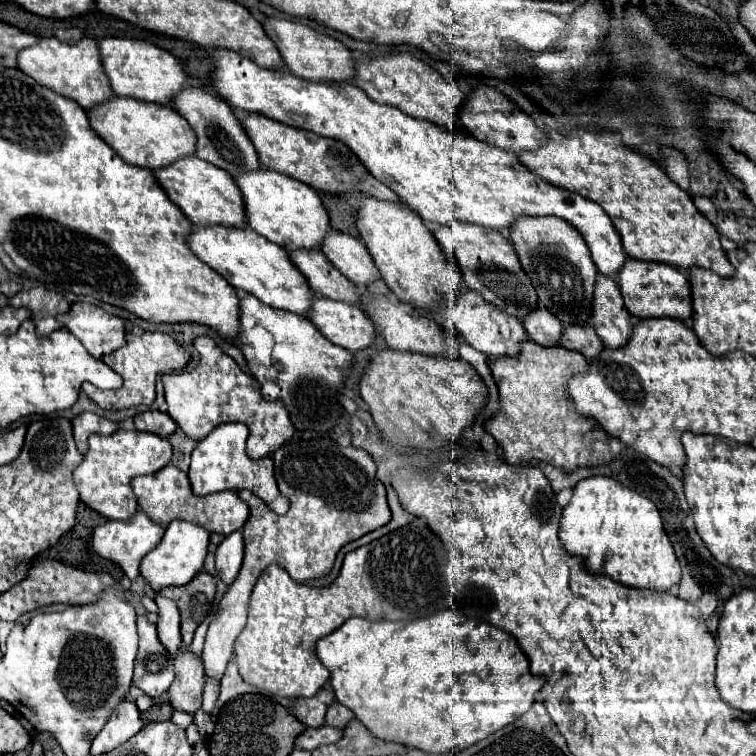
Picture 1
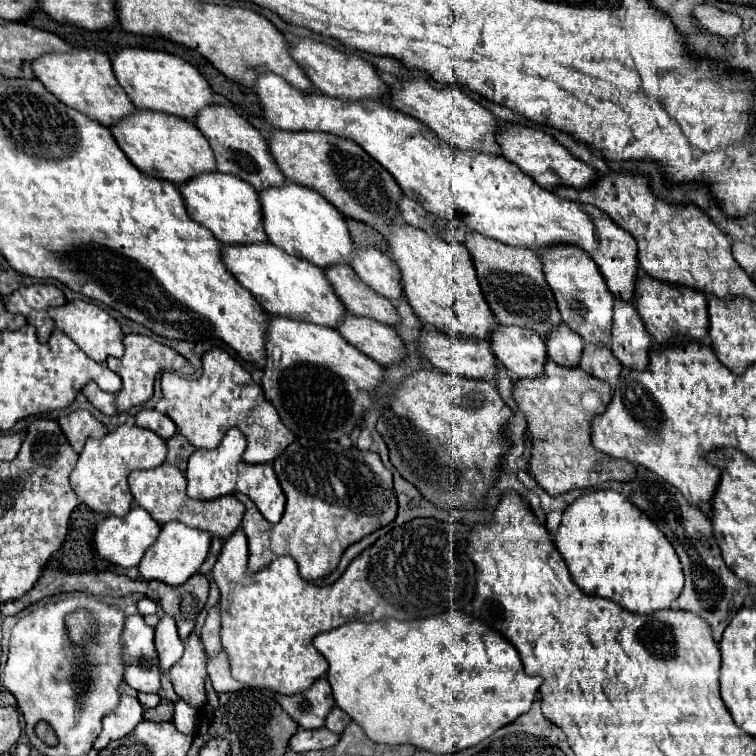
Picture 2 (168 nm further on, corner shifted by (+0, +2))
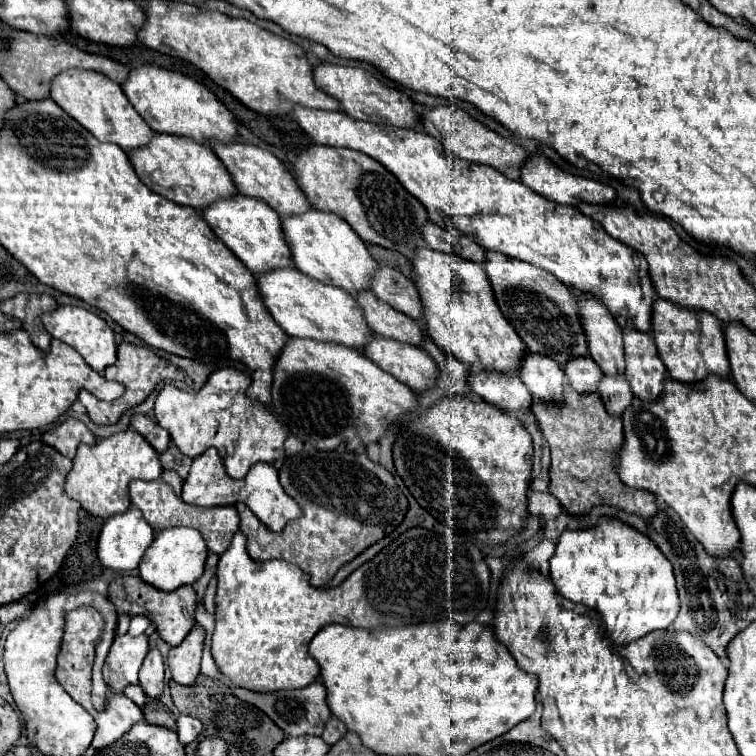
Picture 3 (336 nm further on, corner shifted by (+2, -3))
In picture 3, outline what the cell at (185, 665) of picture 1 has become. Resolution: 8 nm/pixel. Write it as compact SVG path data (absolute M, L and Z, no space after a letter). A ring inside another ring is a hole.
M201 627L191 629L191 633L185 637L185 641L169 651L169 669L173 673L173 681L179 685L191 687L195 685L195 679L199 675L199 663L201 663L201 651L203 651L203 639L205 633Z

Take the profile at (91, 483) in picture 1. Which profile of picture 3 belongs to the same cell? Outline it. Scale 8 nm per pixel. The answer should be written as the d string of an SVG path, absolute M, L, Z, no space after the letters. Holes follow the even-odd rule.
M133 429L115 433L95 445L79 445L77 455L73 459L73 469L67 475L65 491L81 503L85 511L95 517L109 519L117 513L125 513L131 505L127 495L127 485L131 479L157 479L163 467L159 461L159 453L147 443L143 435Z

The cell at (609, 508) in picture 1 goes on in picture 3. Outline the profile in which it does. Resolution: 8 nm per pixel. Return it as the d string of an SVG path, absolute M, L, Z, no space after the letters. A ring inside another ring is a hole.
M601 515L597 525L589 529L563 531L549 563L551 563L551 577L555 577L559 593L563 593L563 597L575 603L583 603L589 609L597 609L607 625L607 635L617 645L639 639L655 629L667 629L679 613L675 575L667 557L663 557L663 553L657 549L655 543L649 541L645 533L639 533L635 527L623 523L613 515Z

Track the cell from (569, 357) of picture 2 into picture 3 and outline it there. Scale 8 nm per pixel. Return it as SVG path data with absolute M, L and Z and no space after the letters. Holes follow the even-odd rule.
M571 357L565 365L563 371L571 383L571 387L579 393L597 393L599 377L603 375L599 365L589 357Z

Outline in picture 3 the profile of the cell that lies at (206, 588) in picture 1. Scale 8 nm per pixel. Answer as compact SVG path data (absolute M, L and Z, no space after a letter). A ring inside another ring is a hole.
M117 577L115 581L109 583L109 601L115 605L117 613L127 613L127 615L145 615L149 617L161 635L163 641L169 645L179 645L187 633L195 627L195 589L191 585L179 587L171 593L159 591L153 585L141 581L139 577Z

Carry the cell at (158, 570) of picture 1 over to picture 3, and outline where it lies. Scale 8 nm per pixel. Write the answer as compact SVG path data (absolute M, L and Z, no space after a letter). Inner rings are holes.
M169 527L157 533L155 541L149 545L143 561L139 563L141 579L157 589L171 591L181 585L193 585L201 575L207 559L207 545L201 533L193 527Z

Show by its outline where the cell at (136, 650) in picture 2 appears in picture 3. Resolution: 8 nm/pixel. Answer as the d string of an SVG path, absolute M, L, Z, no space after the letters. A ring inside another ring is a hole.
M129 633L117 635L103 667L103 677L107 685L117 693L121 693L129 685L137 685L139 669L147 651L149 639L145 633L137 637L131 637Z

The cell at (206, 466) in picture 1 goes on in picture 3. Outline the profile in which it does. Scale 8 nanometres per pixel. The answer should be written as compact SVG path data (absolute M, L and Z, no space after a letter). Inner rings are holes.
M207 449L203 455L193 459L193 465L189 469L189 475L183 483L183 493L181 493L183 501L189 505L199 505L199 507L217 507L217 505L233 505L237 501L245 503L259 521L263 521L271 531L279 531L287 525L287 521L299 517L301 509L299 505L295 505L295 501L291 497L287 497L287 493L283 491L283 487L279 485L277 479L277 469L269 463L259 463L253 465L249 475L245 479L231 479L225 471L223 465L223 457L215 451L215 449Z

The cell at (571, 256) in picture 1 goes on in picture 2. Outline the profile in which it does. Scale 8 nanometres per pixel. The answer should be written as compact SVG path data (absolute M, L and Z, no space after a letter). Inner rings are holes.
M549 248L541 254L543 272L549 286L555 292L557 306L563 322L577 332L587 344L609 344L611 324L613 324L613 294L605 288L605 280L601 280L601 272L597 272L597 264L585 256L579 248Z

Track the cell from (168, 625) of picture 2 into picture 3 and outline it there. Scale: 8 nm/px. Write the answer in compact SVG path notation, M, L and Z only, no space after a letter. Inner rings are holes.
M151 647L139 671L139 685L149 699L159 699L159 695L163 693L163 671L165 667L161 651L157 647Z

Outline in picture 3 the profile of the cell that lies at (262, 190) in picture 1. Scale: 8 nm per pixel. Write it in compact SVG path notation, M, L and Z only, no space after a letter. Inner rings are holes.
M309 209L307 213L299 215L281 215L281 227L285 243L291 249L293 263L301 273L307 273L317 281L341 287L347 293L357 293L369 287L377 263L369 255L365 243L339 215Z

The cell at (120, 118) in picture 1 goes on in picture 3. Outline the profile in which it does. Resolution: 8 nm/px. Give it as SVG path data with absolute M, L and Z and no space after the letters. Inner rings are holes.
M155 133L151 141L143 147L127 151L131 165L135 167L137 177L155 193L175 201L179 205L187 205L193 209L205 209L211 201L219 197L231 197L237 193L227 169L221 165L219 157L207 145L201 145L193 139Z

